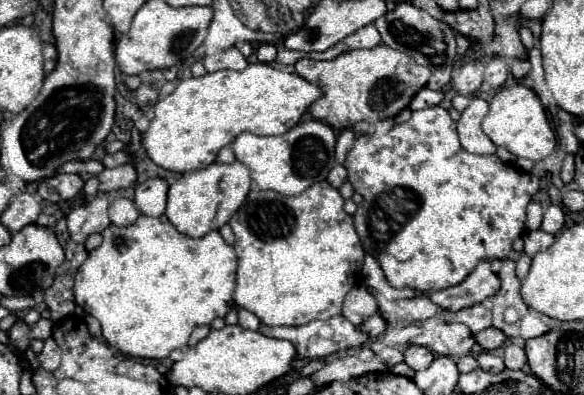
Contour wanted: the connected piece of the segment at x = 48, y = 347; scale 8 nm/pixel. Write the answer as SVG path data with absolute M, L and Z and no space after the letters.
M51 337L51 339L47 339L43 345L45 345L45 347L43 347L41 355L39 355L41 365L43 365L47 371L59 369L59 365L61 365L61 349L59 349L57 341Z

